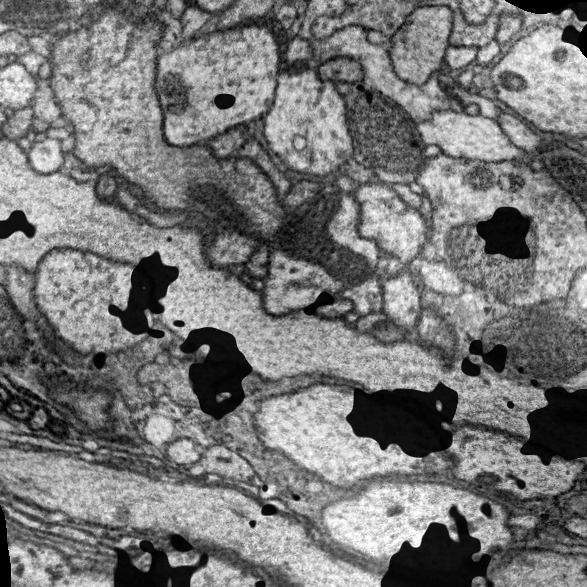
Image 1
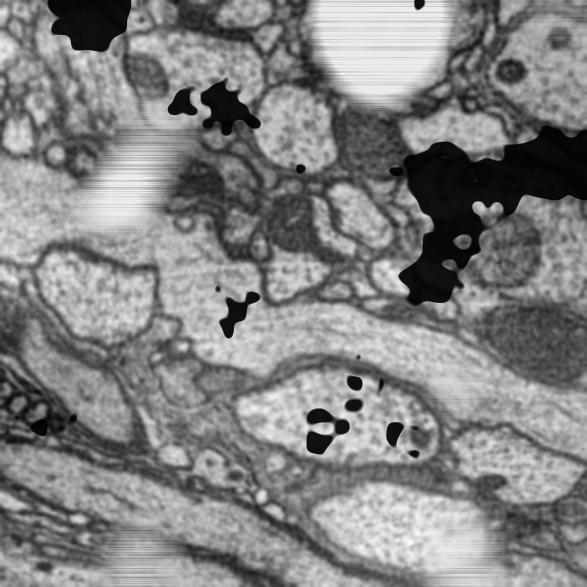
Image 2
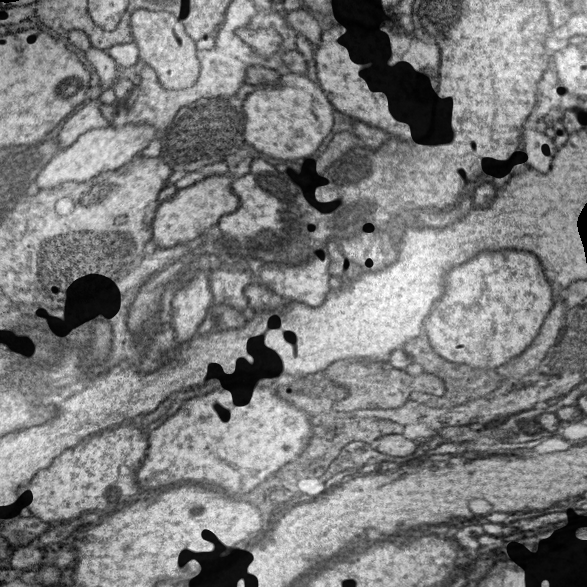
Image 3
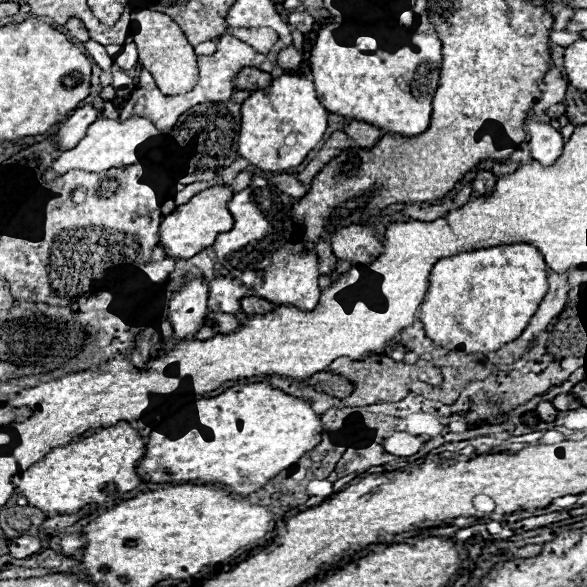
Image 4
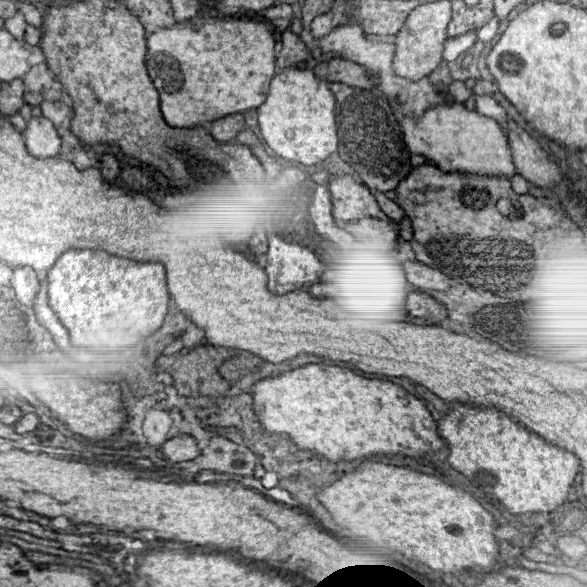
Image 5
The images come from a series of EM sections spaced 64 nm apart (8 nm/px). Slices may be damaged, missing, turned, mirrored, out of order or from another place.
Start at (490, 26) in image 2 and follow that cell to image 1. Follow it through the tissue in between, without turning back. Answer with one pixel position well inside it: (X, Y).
(487, 54)

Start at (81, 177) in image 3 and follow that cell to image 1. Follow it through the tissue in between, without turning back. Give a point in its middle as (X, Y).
(458, 135)

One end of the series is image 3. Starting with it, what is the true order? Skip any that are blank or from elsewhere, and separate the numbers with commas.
3, 4, 1, 5, 2

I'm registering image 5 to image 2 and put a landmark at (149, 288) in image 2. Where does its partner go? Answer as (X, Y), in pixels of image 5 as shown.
(162, 280)

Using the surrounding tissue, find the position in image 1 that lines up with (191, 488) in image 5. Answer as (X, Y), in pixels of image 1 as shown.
(196, 489)

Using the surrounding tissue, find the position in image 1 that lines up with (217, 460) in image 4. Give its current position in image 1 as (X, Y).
(373, 461)

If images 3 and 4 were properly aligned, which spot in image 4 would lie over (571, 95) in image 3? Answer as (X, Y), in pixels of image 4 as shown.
(578, 91)

